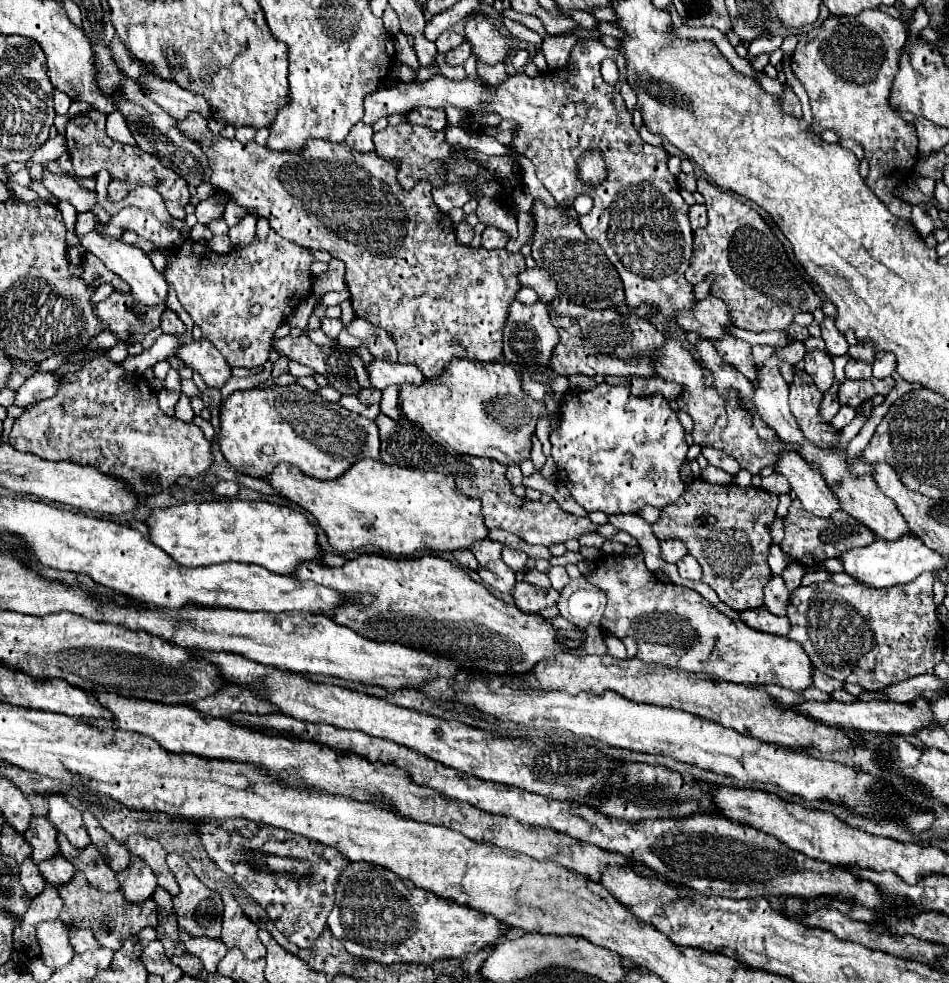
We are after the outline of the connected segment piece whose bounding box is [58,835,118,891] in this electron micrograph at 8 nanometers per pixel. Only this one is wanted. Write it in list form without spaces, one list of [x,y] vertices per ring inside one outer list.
[[[58,835],[58,845],[60,845],[60,855],[64,855],[76,867],[76,871],[84,873],[88,883],[92,883],[92,887],[100,891],[118,891],[116,873],[108,867],[106,859],[94,845],[76,849],[70,845],[66,835]]]

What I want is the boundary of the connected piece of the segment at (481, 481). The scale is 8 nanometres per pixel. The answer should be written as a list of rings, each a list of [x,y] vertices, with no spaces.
[[[384,413],[376,417],[376,425],[380,429],[380,453],[382,461],[388,465],[398,465],[398,467],[408,467],[408,469],[436,469],[442,473],[450,473],[456,479],[458,489],[464,495],[480,497],[482,501],[482,513],[484,513],[484,525],[488,529],[500,527],[504,531],[510,531],[518,537],[522,537],[526,543],[534,545],[544,545],[550,547],[554,543],[566,543],[570,539],[578,539],[584,533],[596,533],[598,525],[594,525],[588,517],[576,517],[564,509],[556,501],[550,501],[548,505],[540,501],[530,501],[530,499],[518,499],[512,493],[512,485],[506,481],[504,473],[506,467],[484,457],[470,457],[470,455],[460,455],[454,451],[444,451],[438,443],[434,443],[420,427],[416,427],[410,419],[390,419]]]

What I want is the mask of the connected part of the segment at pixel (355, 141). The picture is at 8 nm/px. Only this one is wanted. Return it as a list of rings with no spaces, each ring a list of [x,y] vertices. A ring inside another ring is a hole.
[[[356,123],[350,131],[350,135],[346,137],[346,145],[354,151],[374,151],[374,143],[372,143],[372,127],[366,123]]]

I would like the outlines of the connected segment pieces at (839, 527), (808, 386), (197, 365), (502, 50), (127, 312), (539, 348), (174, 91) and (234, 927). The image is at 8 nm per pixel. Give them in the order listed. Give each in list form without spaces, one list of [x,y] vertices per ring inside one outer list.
[[[794,499],[788,509],[788,515],[784,519],[784,531],[786,531],[786,537],[780,543],[782,551],[790,557],[790,561],[800,563],[804,567],[822,563],[828,557],[840,557],[844,551],[850,551],[856,547],[866,547],[868,543],[876,541],[876,535],[872,535],[872,531],[868,531],[868,527],[864,527],[862,523],[856,523],[852,519],[852,515],[848,515],[844,511],[836,511],[836,515],[830,515],[828,519],[820,519],[808,511],[804,511],[802,503],[798,499]]]
[[[796,369],[794,381],[790,383],[790,409],[806,439],[820,447],[828,447],[838,441],[838,431],[820,419],[820,399],[822,391],[812,383],[812,377],[806,371]]]
[[[206,339],[192,341],[188,345],[182,345],[178,349],[178,357],[188,363],[192,369],[196,369],[208,387],[224,387],[226,381],[232,377],[232,369],[226,363],[226,359],[220,355],[220,351],[208,343]]]
[[[480,13],[466,23],[466,39],[470,41],[478,63],[498,65],[512,57],[512,39]]]
[[[114,291],[108,299],[94,307],[96,319],[104,323],[104,331],[114,333],[122,343],[140,343],[152,329],[158,327],[166,305],[144,307],[130,293]]]
[[[518,301],[512,303],[510,317],[506,319],[504,325],[504,357],[508,363],[516,367],[518,373],[526,373],[534,381],[550,385],[556,379],[556,371],[550,369],[550,359],[552,351],[556,349],[556,343],[558,343],[558,331],[550,321],[548,307],[544,303],[538,301],[530,307],[520,305]]]
[[[148,75],[148,99],[158,103],[174,119],[184,119],[192,111],[202,113],[204,117],[208,117],[208,127],[214,133],[220,133],[226,125],[224,121],[216,121],[212,117],[210,107],[202,95],[194,95],[194,93],[178,87],[176,83],[164,81],[156,75]]]
[[[224,889],[220,895],[222,895],[222,901],[224,901],[222,937],[220,937],[222,943],[228,949],[232,949],[232,947],[240,949],[246,959],[252,959],[252,961],[264,959],[266,951],[264,951],[264,947],[262,947],[262,943],[256,935],[256,931],[258,931],[256,923],[252,923],[244,915],[244,911],[240,909],[240,905],[236,903],[234,895],[228,889]]]

